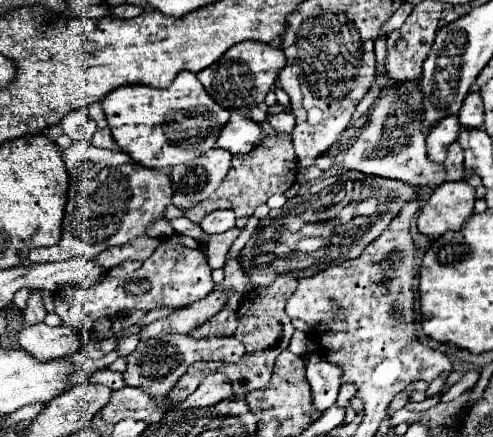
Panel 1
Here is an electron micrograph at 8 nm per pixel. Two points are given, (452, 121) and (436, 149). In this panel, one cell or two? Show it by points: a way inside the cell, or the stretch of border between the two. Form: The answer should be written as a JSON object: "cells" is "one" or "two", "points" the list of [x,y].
{"cells":"one","points":[[446,135],[435,144]]}

